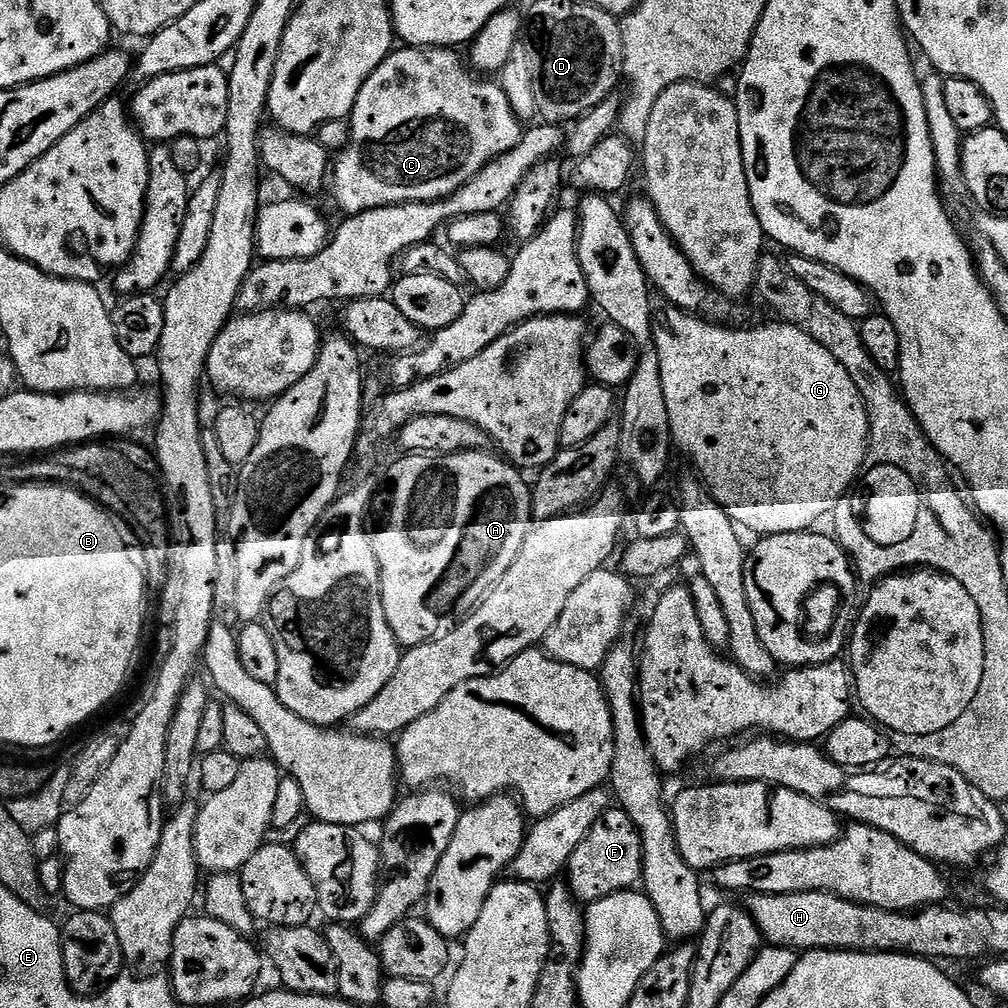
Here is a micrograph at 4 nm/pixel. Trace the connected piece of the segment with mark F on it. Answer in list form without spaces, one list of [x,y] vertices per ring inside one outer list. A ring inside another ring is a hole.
[[[619,806],[609,807],[604,819],[598,821],[582,838],[578,850],[566,869],[566,883],[581,905],[587,906],[615,892],[627,892],[641,883],[644,875],[644,855],[640,831]]]

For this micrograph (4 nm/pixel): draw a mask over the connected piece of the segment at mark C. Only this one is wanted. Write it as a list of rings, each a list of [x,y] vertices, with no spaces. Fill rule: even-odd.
[[[400,46],[380,63],[378,70],[374,70],[374,74],[370,74],[370,78],[366,78],[366,82],[352,107],[352,115],[350,117],[352,132],[349,135],[349,142],[345,145],[343,151],[335,157],[334,167],[330,172],[332,187],[334,186],[332,196],[336,199],[337,206],[344,211],[344,214],[355,214],[381,208],[382,206],[394,206],[395,204],[444,200],[450,194],[457,192],[466,182],[470,182],[474,178],[474,174],[481,172],[491,160],[506,154],[510,150],[514,150],[514,146],[518,146],[522,135],[522,122],[514,114],[514,110],[510,110],[510,100],[506,98],[506,94],[501,90],[499,83],[495,79],[485,78],[483,75],[470,70],[465,61],[464,65],[460,61],[460,54],[459,51],[451,48],[410,48]]]

